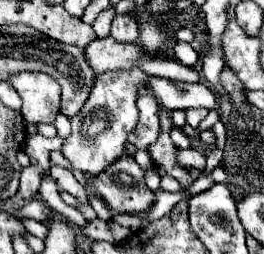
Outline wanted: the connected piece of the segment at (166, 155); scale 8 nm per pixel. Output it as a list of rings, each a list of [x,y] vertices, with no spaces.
[[[160,111],[160,137],[154,145],[148,147],[148,153],[154,161],[156,167],[164,169],[168,175],[172,175],[174,179],[178,179],[182,183],[182,187],[186,189],[188,185],[192,185],[192,175],[178,165],[176,161],[176,147],[170,139],[170,129],[172,129],[172,119],[166,111]]]

